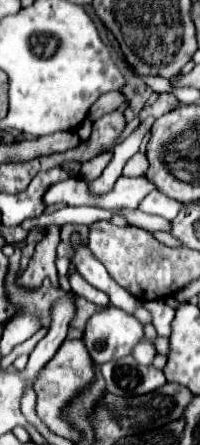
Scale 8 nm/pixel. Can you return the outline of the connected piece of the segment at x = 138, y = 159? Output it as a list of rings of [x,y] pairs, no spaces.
[[[138,152],[125,164],[122,174],[127,177],[143,177],[148,167],[145,153]]]

